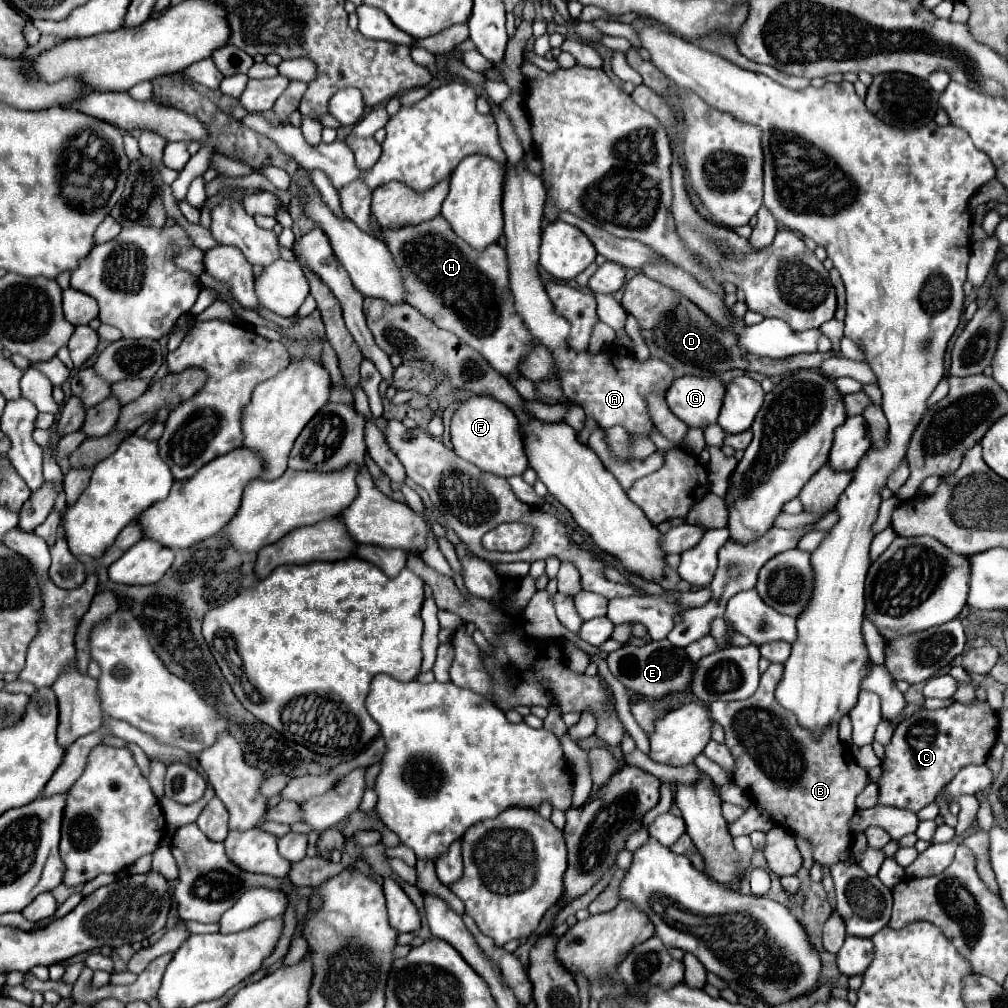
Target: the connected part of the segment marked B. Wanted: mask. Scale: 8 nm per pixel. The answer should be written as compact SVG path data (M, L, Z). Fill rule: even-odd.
M770 664L768 670L760 676L760 686L754 696L742 702L712 702L710 712L712 718L718 724L722 724L722 728L726 730L728 750L734 754L738 766L738 774L734 774L736 784L742 790L750 792L760 808L772 810L770 816L776 824L786 826L794 834L800 834L806 840L810 840L814 844L816 862L820 862L822 866L832 866L840 862L840 854L850 850L852 844L850 820L856 814L856 796L868 784L868 774L854 762L852 756L848 756L848 748L840 742L836 726L832 726L826 734L822 734L820 740L814 740L806 730L796 726L794 714L790 714L786 708L782 708L776 702L774 688L782 678L782 670L784 670L782 664Z

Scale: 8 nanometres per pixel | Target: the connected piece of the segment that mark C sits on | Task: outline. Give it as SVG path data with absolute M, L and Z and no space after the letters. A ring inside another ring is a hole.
M974 700L970 704L954 702L948 708L940 710L918 710L910 718L902 720L894 730L892 742L886 746L886 758L882 762L882 778L878 782L880 800L878 804L896 806L896 808L910 808L914 812L922 810L924 806L932 804L936 794L956 776L956 772L966 764L984 764L990 750L994 748L1000 734L1000 720L998 714L992 710L988 700Z

